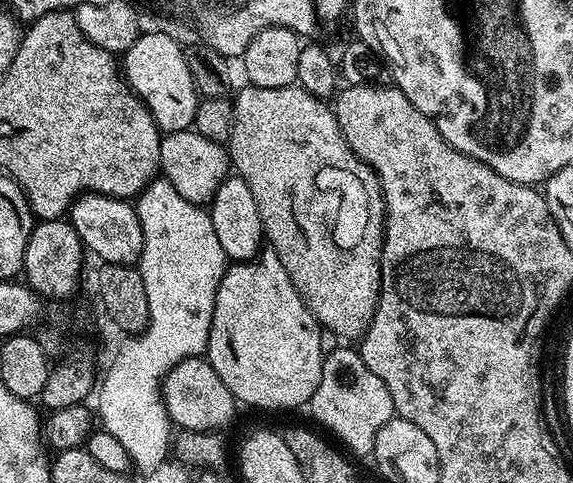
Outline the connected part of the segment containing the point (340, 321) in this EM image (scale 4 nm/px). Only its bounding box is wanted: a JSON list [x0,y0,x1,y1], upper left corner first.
[226,84,384,341]

